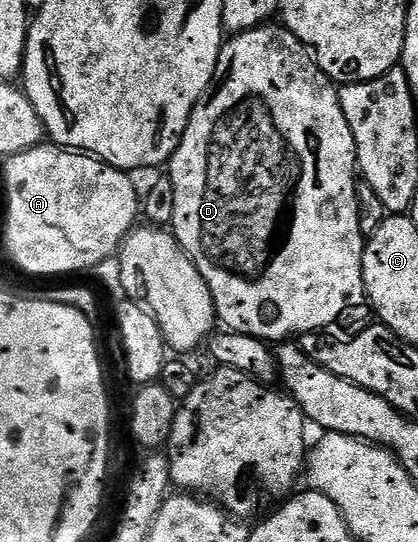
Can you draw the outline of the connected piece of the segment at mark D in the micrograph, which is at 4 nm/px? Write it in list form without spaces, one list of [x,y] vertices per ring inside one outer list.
[[[265,24],[252,30],[229,37],[220,48],[218,64],[212,71],[212,85],[192,109],[190,120],[184,129],[178,148],[172,153],[166,170],[174,188],[173,216],[170,221],[171,233],[188,253],[188,259],[196,265],[198,272],[206,280],[216,305],[216,317],[225,322],[233,334],[252,334],[269,343],[291,339],[301,334],[324,332],[332,326],[351,306],[365,305],[364,273],[362,260],[366,235],[360,231],[360,209],[356,199],[358,167],[356,165],[356,145],[346,124],[346,116],[340,107],[340,92],[337,83],[322,72],[307,46],[304,46],[284,25]]]

